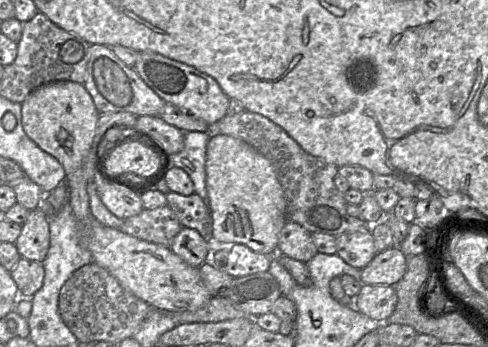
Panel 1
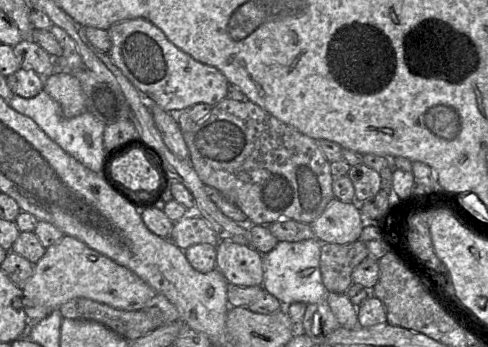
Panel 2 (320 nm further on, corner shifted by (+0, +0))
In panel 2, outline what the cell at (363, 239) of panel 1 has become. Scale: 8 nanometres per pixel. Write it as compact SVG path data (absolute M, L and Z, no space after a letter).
M334 198L310 226L321 243L348 244L359 240L366 222L356 202Z

